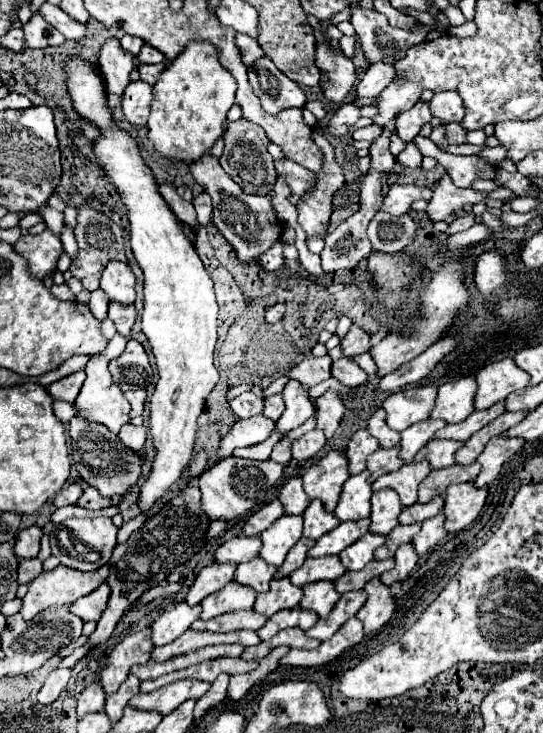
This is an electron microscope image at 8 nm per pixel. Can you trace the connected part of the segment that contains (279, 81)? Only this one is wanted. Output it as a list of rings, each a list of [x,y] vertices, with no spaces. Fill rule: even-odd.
[[[260,57],[250,69],[248,79],[252,83],[254,93],[262,101],[262,109],[270,115],[278,115],[284,109],[296,107],[302,109],[306,105],[306,95],[302,87],[290,81],[270,59]]]

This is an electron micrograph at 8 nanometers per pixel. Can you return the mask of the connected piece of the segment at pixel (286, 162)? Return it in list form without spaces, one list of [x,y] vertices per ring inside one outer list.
[[[280,159],[280,161],[274,161],[274,167],[276,167],[276,173],[278,177],[284,177],[286,185],[290,187],[290,191],[298,197],[306,195],[306,191],[314,185],[314,175],[312,171],[308,171],[306,167],[290,161],[290,159]]]

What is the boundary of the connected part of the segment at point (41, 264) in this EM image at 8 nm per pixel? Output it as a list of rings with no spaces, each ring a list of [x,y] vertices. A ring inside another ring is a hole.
[[[44,229],[40,235],[26,235],[20,237],[14,245],[14,249],[28,259],[30,273],[38,279],[44,279],[52,269],[56,269],[58,257],[62,255],[62,243],[60,237],[54,235],[54,231]],[[34,239],[46,239],[46,247],[40,247]]]

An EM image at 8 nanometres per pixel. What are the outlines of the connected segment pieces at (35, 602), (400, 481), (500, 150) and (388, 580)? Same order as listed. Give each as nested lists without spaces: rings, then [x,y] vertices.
[[[58,565],[52,571],[42,571],[30,585],[28,593],[22,599],[20,615],[24,619],[34,619],[40,611],[52,605],[66,605],[74,603],[76,599],[92,593],[106,581],[108,565],[100,567],[94,573],[82,573],[72,567]]]
[[[418,461],[418,463],[406,463],[394,473],[386,473],[378,477],[372,485],[374,491],[382,487],[394,487],[394,491],[400,495],[400,501],[404,507],[414,505],[418,499],[418,485],[424,481],[424,477],[430,473],[430,463]]]
[[[492,147],[492,149],[484,149],[482,153],[478,153],[478,157],[482,157],[492,167],[498,167],[500,161],[504,159],[504,155],[506,155],[504,147]]]
[[[402,543],[402,545],[398,547],[394,559],[396,559],[394,569],[386,571],[386,573],[380,577],[382,583],[386,583],[386,585],[392,585],[392,583],[396,583],[396,581],[404,581],[404,579],[408,577],[408,573],[414,569],[414,565],[416,565],[416,561],[418,561],[418,555],[416,555],[412,543]]]

